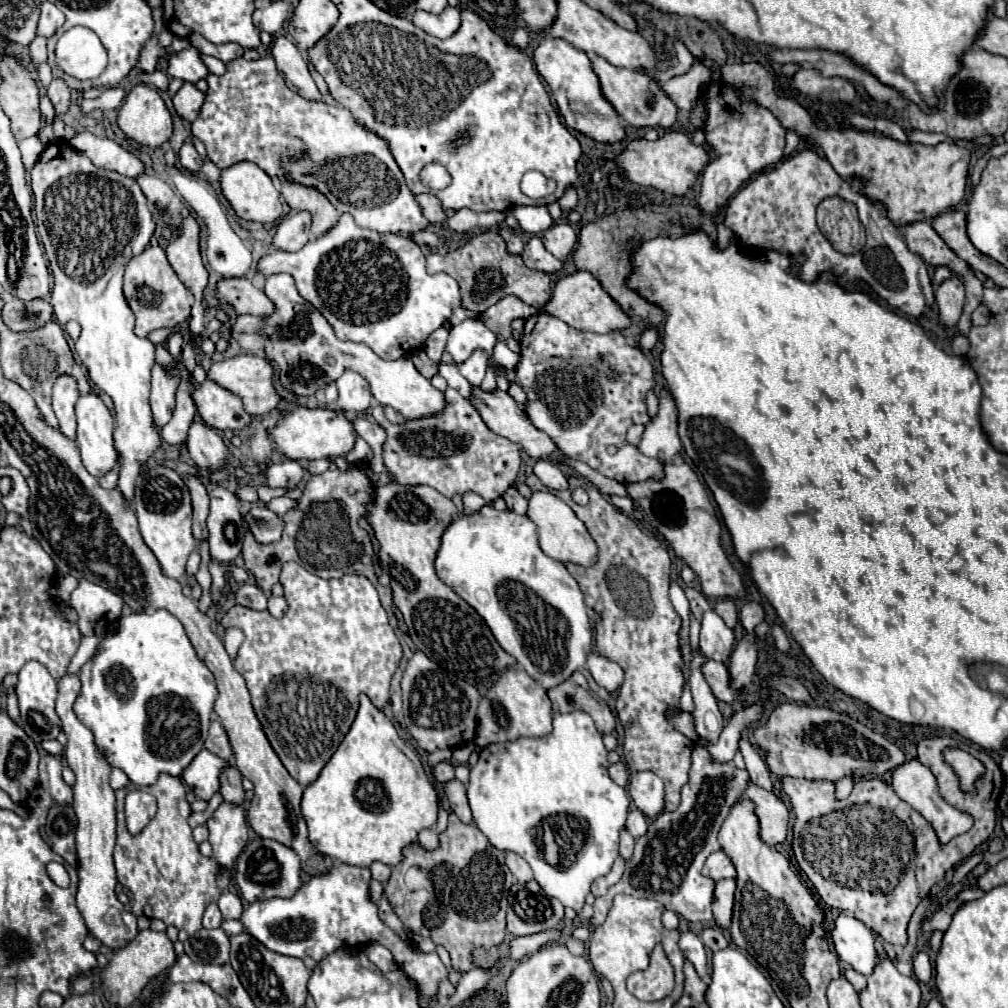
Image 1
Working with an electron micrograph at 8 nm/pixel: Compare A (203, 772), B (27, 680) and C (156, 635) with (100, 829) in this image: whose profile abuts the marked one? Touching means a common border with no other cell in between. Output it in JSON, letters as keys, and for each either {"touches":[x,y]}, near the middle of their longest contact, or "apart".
{"A":"apart","B":{"touches":[55,706]},"C":{"touches":[86,725]}}

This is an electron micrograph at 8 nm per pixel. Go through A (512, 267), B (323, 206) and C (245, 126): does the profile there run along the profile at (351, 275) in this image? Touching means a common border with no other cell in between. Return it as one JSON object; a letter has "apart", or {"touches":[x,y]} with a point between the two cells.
{"A":{"touches":[446,274]},"B":{"touches":[329,230]},"C":{"touches":[369,228]}}

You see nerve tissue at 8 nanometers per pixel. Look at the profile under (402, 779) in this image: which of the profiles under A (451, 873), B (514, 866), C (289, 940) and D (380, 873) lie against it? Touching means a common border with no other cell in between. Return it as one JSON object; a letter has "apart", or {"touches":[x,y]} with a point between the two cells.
{"A":{"touches":[403,854]},"B":"apart","C":{"touches":[351,864]},"D":{"touches":[381,862]}}

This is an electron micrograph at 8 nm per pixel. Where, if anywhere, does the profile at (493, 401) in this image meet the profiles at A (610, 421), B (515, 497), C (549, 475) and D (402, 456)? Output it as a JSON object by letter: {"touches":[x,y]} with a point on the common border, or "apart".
{"A":{"touches":[542,432]},"B":"apart","C":{"touches":[546,459]},"D":{"touches":[493,430]}}

